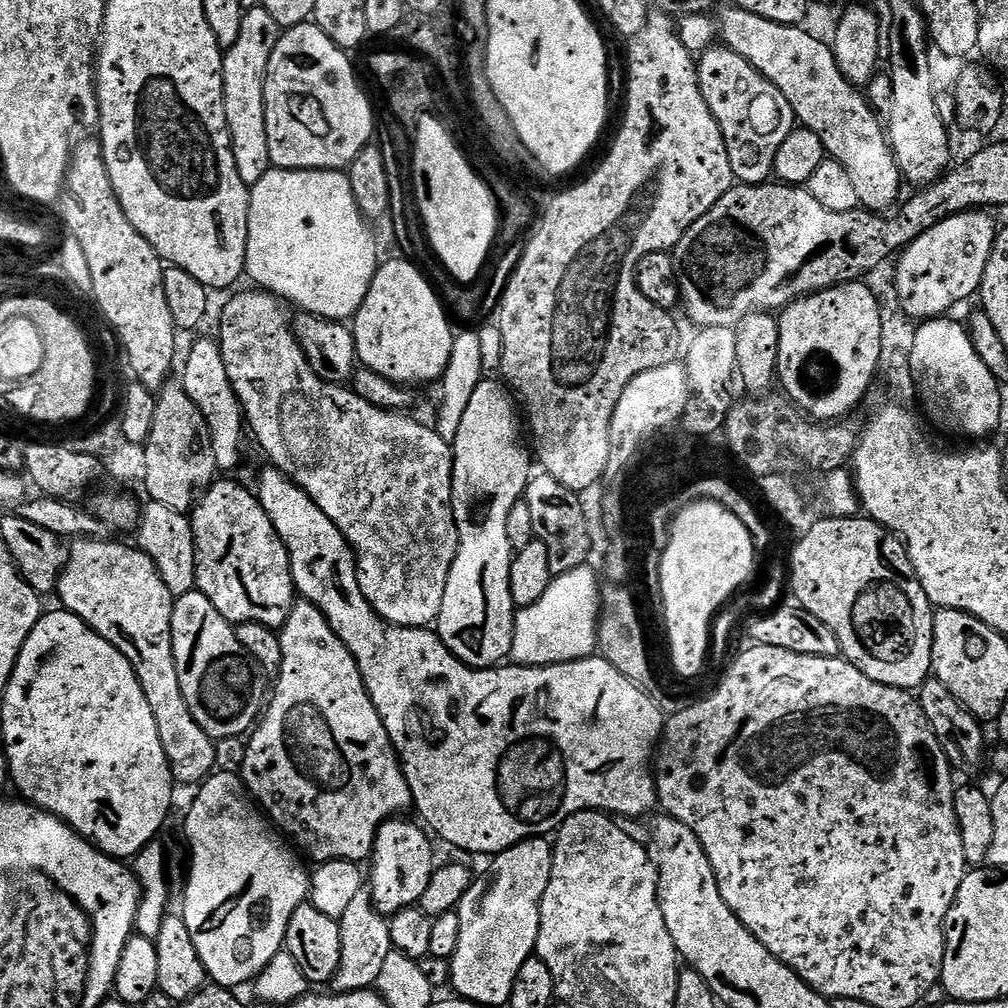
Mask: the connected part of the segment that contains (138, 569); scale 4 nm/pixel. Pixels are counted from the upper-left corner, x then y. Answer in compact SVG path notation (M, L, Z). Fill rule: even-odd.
M80 538L76 545L68 548L68 564L60 576L58 597L67 611L82 618L99 636L106 638L123 654L136 672L143 693L154 713L158 725L159 741L166 751L171 766L172 777L177 783L201 783L215 769L215 741L195 722L190 714L182 688L178 681L177 666L174 664L172 640L172 605L174 599L156 569L155 563L139 547L127 548L124 544L115 544L112 538Z

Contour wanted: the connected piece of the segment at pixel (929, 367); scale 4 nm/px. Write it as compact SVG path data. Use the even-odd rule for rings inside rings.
M947 318L925 320L914 334L913 350L910 359L910 372L918 385L918 396L928 407L928 412L940 424L945 424L952 432L960 436L988 436L1000 424L1000 415L1004 412L1004 396L1000 393L1001 381L990 374L986 362L978 358L974 350L972 337L967 327L958 321Z

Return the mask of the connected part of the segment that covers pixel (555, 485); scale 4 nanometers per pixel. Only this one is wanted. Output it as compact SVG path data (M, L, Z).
M538 472L529 479L524 499L533 516L537 539L540 539L547 547L552 576L560 576L585 565L591 557L592 544L588 537L586 519L578 494L562 486L552 475Z

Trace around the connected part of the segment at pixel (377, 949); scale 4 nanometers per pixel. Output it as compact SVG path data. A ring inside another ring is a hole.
M364 887L350 902L346 914L338 921L340 925L340 961L330 988L333 993L363 992L371 989L381 973L385 959L394 949L390 934L385 930L386 917L372 904L372 889ZM380 932L380 940L372 936Z

